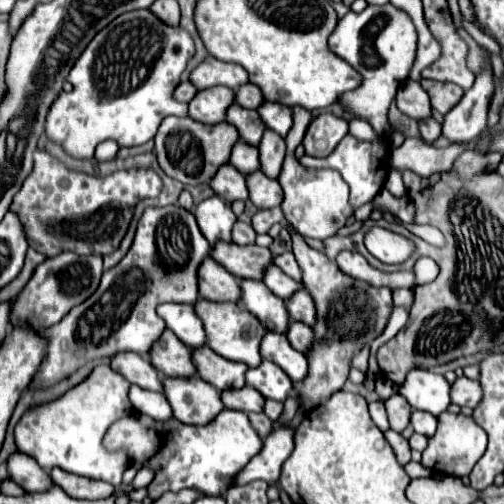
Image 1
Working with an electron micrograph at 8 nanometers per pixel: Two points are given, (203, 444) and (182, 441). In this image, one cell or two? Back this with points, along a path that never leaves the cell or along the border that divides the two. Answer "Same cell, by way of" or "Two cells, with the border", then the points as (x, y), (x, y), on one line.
Same cell, by way of (182, 443)

